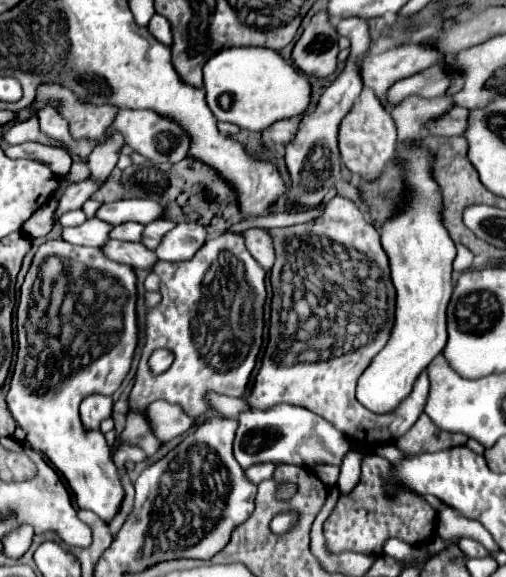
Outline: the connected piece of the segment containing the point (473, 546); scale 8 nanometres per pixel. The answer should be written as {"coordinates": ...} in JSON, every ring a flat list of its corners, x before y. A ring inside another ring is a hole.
{"coordinates":[[460,538,458,540,458,546,462,548,462,552,468,556,468,558,480,558,480,556,490,556,490,552,476,540,470,540,470,538]]}

